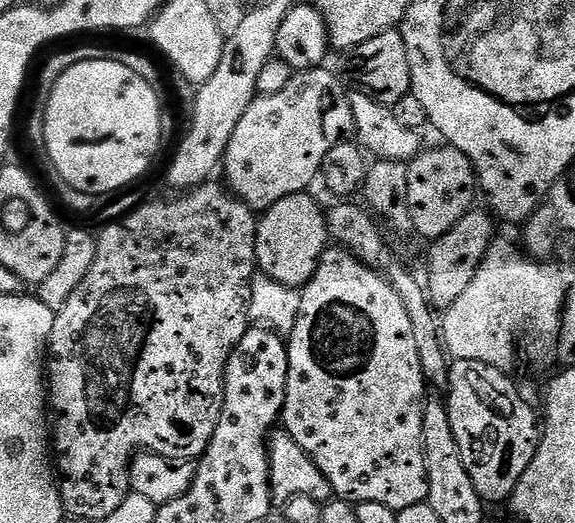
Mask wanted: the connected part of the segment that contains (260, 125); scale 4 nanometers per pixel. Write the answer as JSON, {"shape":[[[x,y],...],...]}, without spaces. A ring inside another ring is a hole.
{"shape":[[[321,66],[314,67],[312,71],[292,74],[289,85],[281,89],[281,93],[256,97],[249,109],[245,109],[241,125],[233,129],[233,141],[229,141],[221,171],[227,174],[226,182],[231,194],[248,203],[256,212],[262,213],[290,195],[304,194],[310,188],[307,186],[320,178],[325,153],[329,153],[333,144],[344,142],[354,132],[355,118],[348,84],[343,84],[333,72],[327,70],[326,66]]]}

